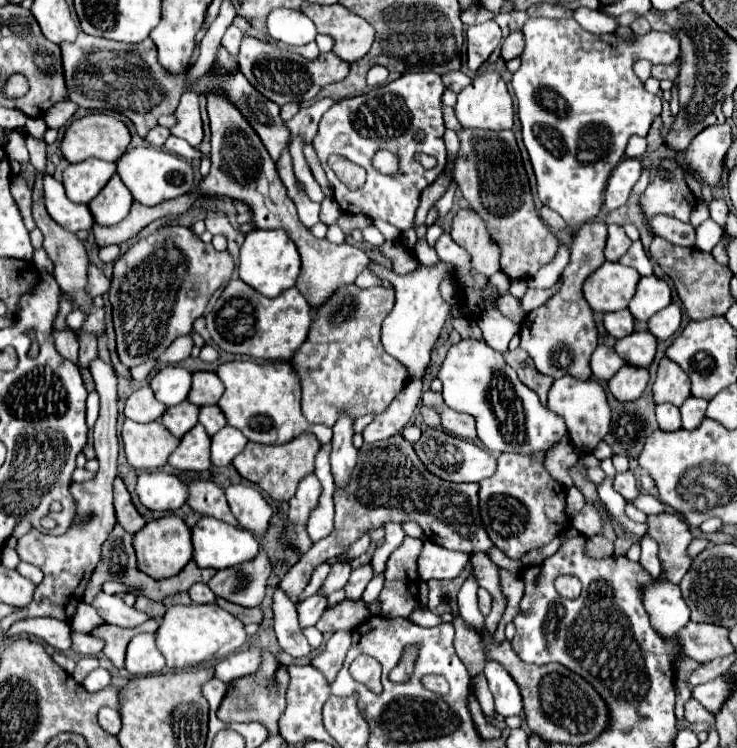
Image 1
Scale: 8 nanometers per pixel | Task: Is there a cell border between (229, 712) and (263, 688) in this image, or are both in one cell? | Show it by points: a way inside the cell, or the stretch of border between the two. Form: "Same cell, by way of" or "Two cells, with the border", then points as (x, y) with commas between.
Same cell, by way of (252, 716)

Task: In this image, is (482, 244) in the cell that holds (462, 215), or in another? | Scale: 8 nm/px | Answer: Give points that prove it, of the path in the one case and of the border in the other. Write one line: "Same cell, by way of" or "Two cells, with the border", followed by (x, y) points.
Same cell, by way of (481, 230)

